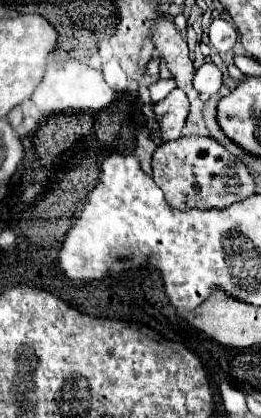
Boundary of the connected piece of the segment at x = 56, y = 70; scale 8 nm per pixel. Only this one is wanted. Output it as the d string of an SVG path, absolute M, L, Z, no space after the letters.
M63 59L63 61L51 61L47 65L47 71L35 89L31 101L37 105L41 113L55 113L55 111L67 111L67 109L83 109L83 111L99 111L107 105L111 105L115 99L115 91L103 81L103 75L97 69L87 67L79 59Z

